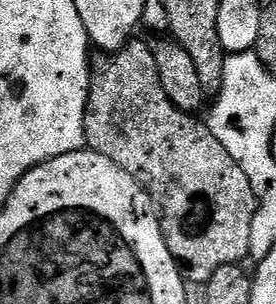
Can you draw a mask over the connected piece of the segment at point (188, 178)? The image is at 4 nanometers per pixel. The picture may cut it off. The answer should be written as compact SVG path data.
M130 40L122 50L117 50L113 54L97 52L92 55L89 67L89 99L85 109L85 144L88 149L107 156L107 160L119 164L119 168L123 168L123 172L130 174L146 190L153 200L153 205L159 211L161 231L165 237L165 243L171 252L171 256L177 259L186 283L198 282L198 284L204 284L211 280L211 276L219 268L236 266L249 258L251 224L257 211L257 197L251 188L251 180L247 180L243 168L239 168L239 164L235 164L235 160L231 160L227 148L223 148L223 144L219 144L219 140L215 140L215 136L209 130L208 125L192 114L184 114L182 110L177 110L175 104L171 104L171 100L167 100L167 92L163 92L163 84L159 84L159 68L155 68L155 56L150 43L148 41L146 43L137 41Z

